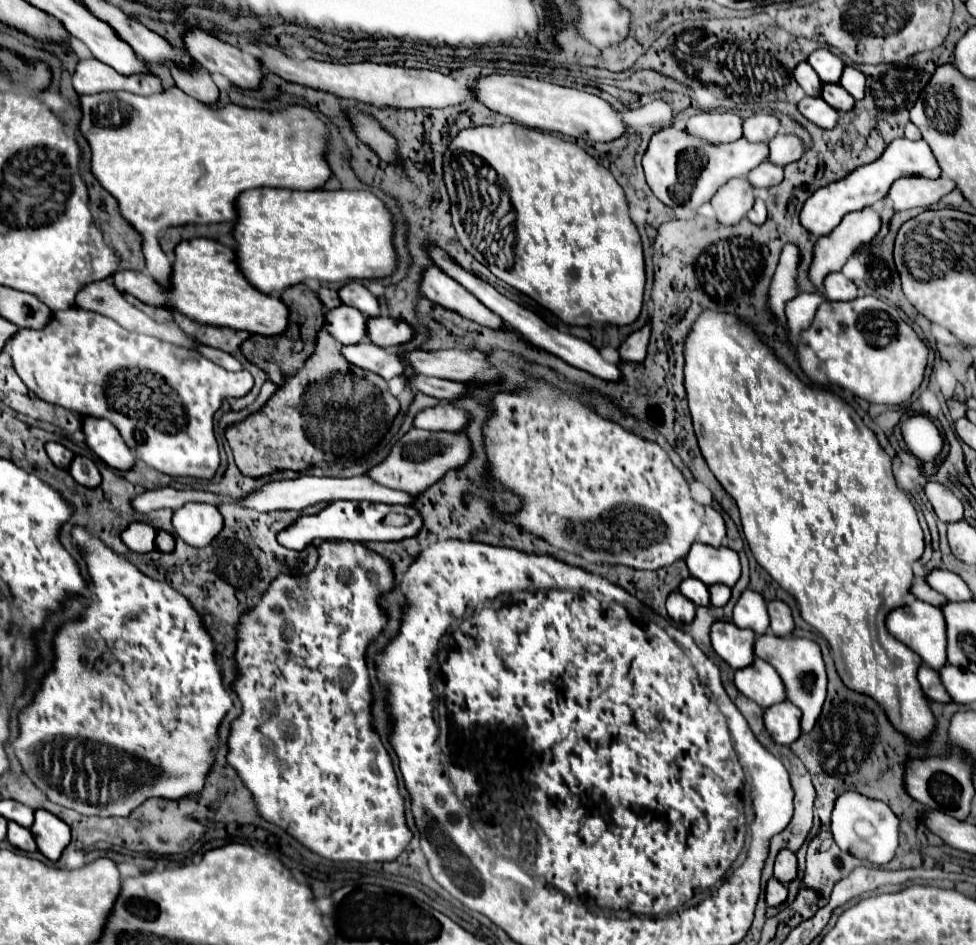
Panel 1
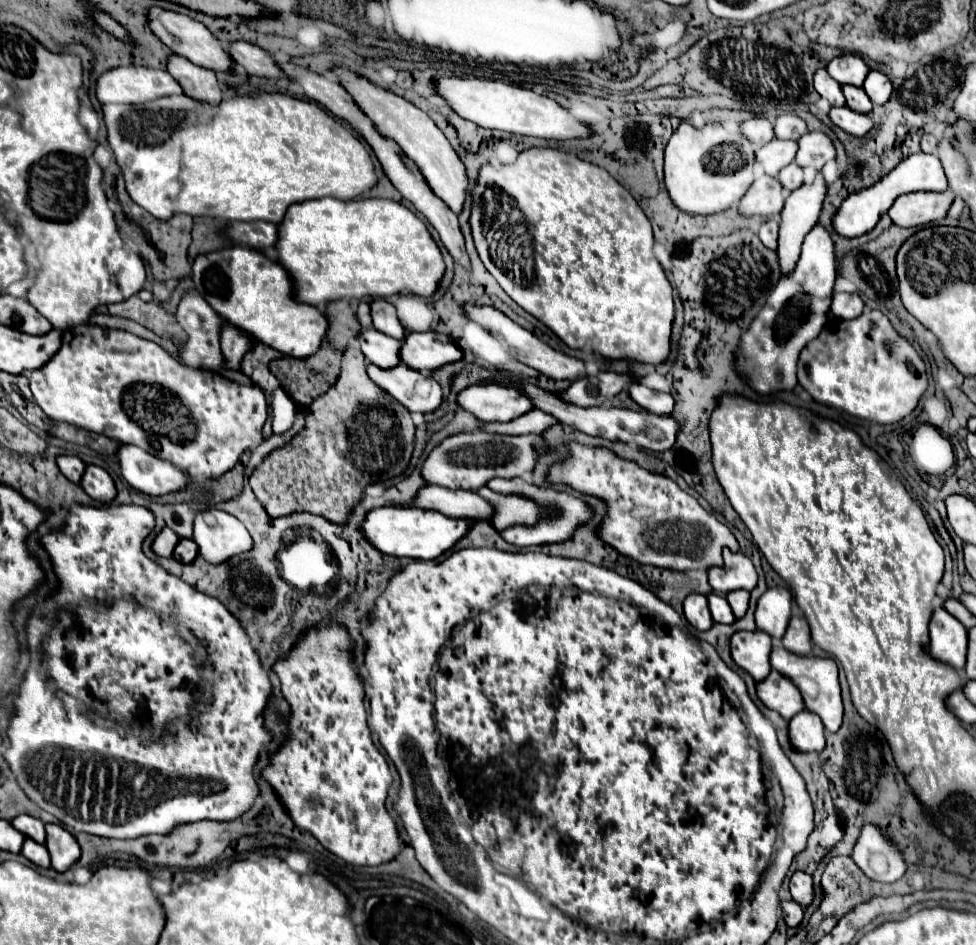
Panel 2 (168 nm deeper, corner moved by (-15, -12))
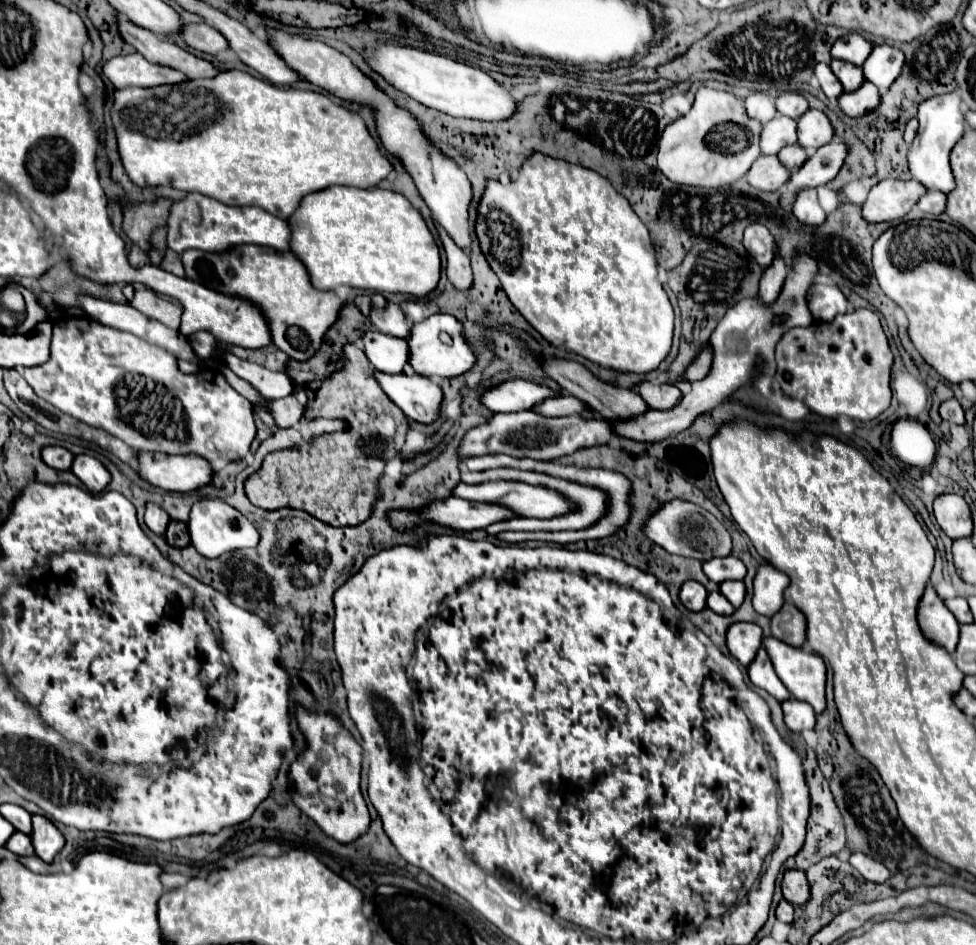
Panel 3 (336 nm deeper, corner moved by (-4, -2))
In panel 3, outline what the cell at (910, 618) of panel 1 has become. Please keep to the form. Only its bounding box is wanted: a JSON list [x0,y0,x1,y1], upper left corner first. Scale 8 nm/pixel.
[918,586,960,654]

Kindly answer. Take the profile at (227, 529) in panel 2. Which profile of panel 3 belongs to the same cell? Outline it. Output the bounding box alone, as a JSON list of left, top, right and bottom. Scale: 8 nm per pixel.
[188,500,260,558]

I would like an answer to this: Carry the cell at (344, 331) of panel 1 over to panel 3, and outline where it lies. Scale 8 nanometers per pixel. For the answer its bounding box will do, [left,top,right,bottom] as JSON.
[362,330,410,374]

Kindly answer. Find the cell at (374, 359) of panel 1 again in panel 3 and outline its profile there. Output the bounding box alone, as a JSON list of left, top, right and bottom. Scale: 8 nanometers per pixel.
[376,374,442,424]

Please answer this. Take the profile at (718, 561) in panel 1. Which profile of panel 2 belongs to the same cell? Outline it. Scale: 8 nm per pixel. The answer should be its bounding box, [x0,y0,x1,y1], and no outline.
[709,552,757,596]

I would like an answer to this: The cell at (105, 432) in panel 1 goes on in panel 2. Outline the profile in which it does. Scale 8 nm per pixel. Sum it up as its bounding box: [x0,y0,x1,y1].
[117,444,187,496]

